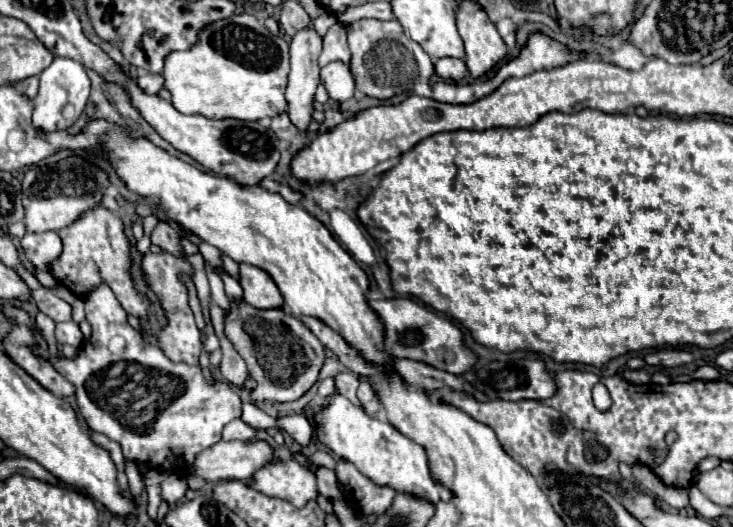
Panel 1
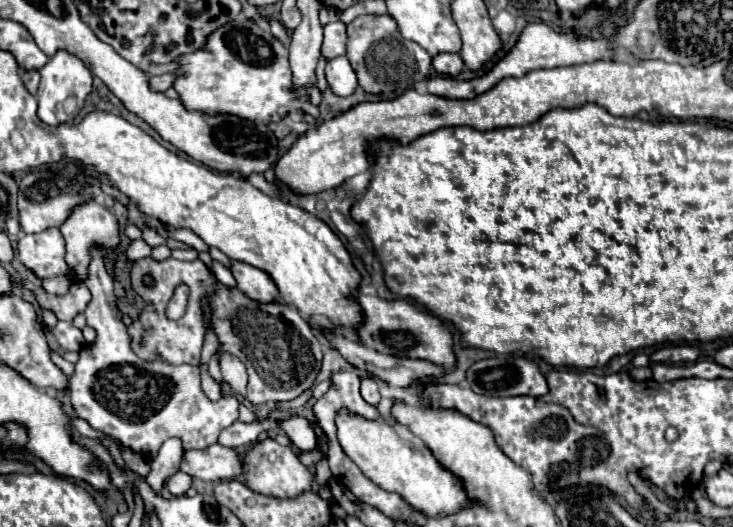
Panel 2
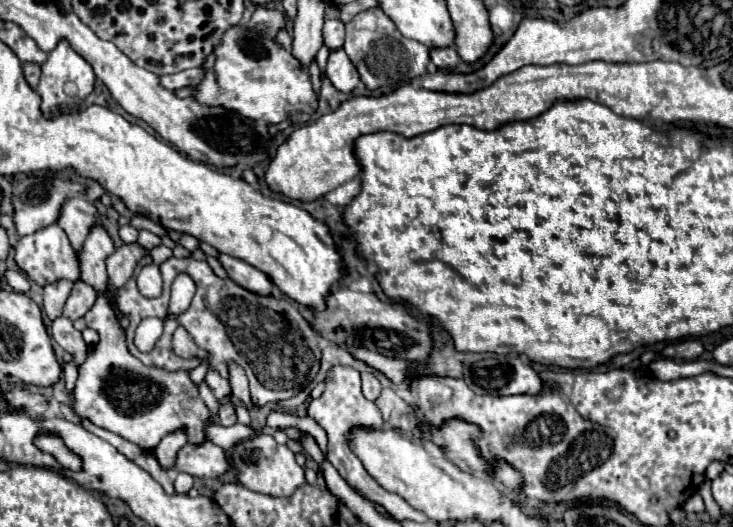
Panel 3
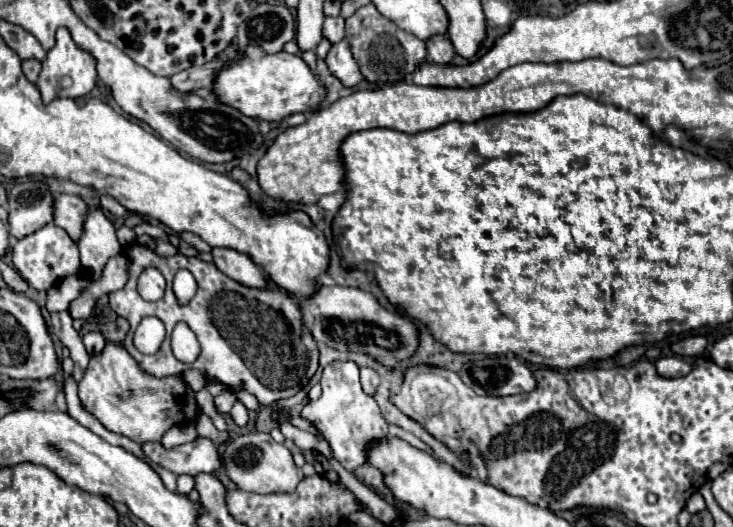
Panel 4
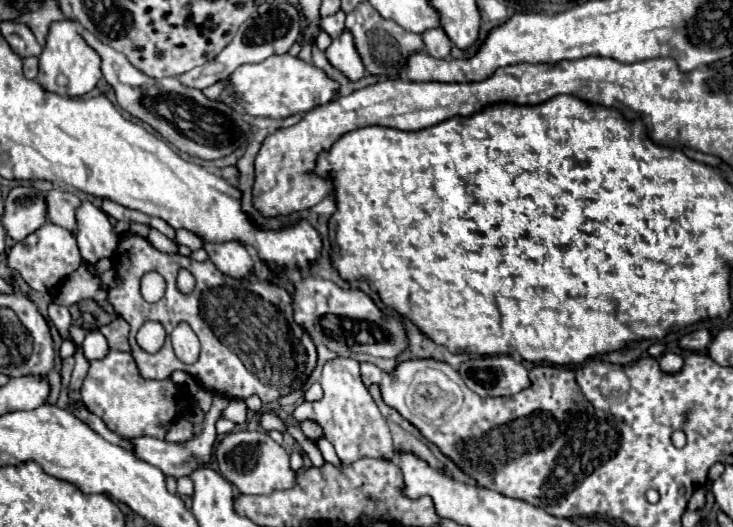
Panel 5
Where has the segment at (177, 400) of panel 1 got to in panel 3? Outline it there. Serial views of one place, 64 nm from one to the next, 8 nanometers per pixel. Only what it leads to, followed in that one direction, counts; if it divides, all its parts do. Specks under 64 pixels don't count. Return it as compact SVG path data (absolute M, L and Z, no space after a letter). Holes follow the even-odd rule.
M94 226L80 252L80 280L96 288L100 296L84 316L88 328L100 334L100 342L88 350L84 364L78 366L78 380L74 386L72 408L80 418L90 420L94 426L110 430L124 440L140 446L144 452L154 452L160 440L174 432L184 430L188 444L206 442L206 424L212 422L212 412L198 394L198 386L190 380L188 370L164 372L162 368L144 366L126 348L124 328L108 300L108 272L104 260L114 252L112 238L102 226ZM232 402L228 404L220 404L218 410L218 426L232 426L236 424L236 408Z

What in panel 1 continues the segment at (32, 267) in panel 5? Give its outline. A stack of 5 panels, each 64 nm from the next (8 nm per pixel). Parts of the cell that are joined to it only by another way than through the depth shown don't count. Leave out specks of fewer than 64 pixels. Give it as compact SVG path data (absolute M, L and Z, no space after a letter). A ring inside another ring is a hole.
M28 232L22 238L22 248L32 266L48 270L48 262L58 258L62 252L62 240L58 232L42 232L42 234Z

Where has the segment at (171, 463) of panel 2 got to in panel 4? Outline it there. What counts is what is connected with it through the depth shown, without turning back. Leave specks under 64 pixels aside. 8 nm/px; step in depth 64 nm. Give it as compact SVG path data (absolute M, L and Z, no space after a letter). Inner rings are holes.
M188 422L188 424L176 424L176 426L172 426L172 428L162 436L160 444L170 450L170 448L176 448L176 446L180 446L180 444L192 442L192 440L196 440L196 438L198 438L196 426L194 426L194 422Z

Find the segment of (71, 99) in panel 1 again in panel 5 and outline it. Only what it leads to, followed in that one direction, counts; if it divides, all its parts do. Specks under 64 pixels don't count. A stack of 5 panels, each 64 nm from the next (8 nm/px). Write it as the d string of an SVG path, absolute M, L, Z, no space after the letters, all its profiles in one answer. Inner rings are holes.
M74 20L54 22L50 26L46 46L40 54L40 72L36 76L36 82L44 90L56 92L60 96L84 96L98 84L100 78L102 78L100 56L82 40L78 22Z

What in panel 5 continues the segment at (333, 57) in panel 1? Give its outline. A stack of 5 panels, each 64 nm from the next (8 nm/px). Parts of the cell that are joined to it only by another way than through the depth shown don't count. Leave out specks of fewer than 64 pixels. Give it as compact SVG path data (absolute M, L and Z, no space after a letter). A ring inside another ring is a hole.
M340 10L338 14L332 14L332 16L322 18L320 28L322 28L326 34L330 34L330 38L340 36L340 32L344 32L344 12Z

